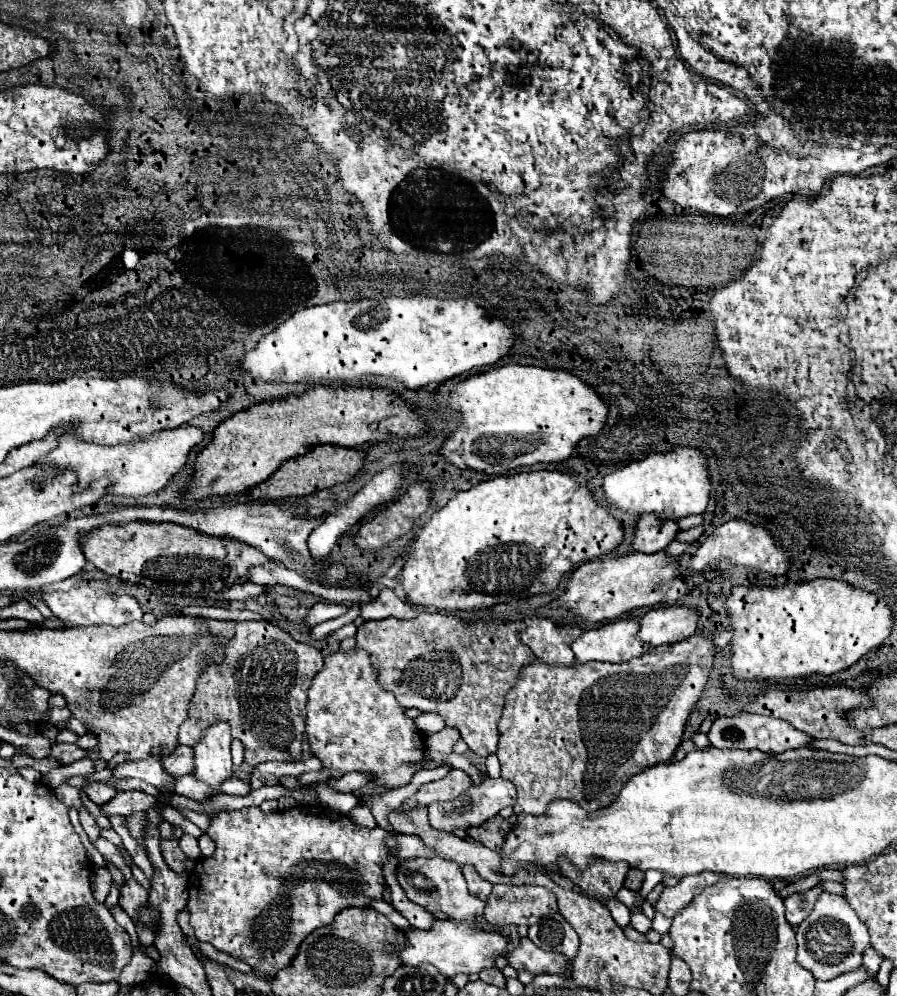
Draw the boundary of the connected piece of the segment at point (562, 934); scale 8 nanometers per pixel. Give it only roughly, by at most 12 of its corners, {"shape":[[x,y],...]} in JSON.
{"shape":[[561,914],[529,926],[529,940],[573,960],[579,936]]}

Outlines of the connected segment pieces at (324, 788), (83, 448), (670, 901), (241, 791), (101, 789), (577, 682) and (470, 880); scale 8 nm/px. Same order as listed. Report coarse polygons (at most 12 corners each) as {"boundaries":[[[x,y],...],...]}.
{"boundaries":[[[327,780],[313,782],[321,802],[347,814],[359,804],[353,794],[333,790]],[[189,424],[101,446],[61,436],[39,462],[69,464],[75,490],[111,494],[163,490],[203,430]],[[715,872],[685,876],[661,892],[655,912],[673,918],[723,876]],[[232,777],[220,787],[220,793],[247,795],[250,784]],[[87,784],[85,794],[95,804],[105,804],[117,794],[107,784]],[[533,660],[505,696],[519,808],[607,808],[667,762],[715,664]],[[463,866],[469,892],[487,900],[491,884],[475,872]]]}

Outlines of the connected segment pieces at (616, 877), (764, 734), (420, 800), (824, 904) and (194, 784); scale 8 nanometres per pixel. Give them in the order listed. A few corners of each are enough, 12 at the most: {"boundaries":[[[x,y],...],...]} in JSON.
{"boundaries":[[[595,860],[579,872],[561,864],[561,874],[605,904],[617,898],[629,866]],[[757,714],[717,718],[709,744],[727,750],[811,748],[811,736]],[[449,770],[443,780],[423,784],[403,808],[427,808],[461,796],[471,778]],[[823,892],[797,928],[797,962],[817,980],[861,966],[867,926]],[[193,776],[177,778],[175,792],[199,804],[211,800]]]}

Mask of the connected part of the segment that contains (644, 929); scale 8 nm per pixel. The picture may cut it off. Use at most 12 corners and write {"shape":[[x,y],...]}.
{"shape":[[642,910],[631,913],[631,926],[645,934],[652,921]]}

